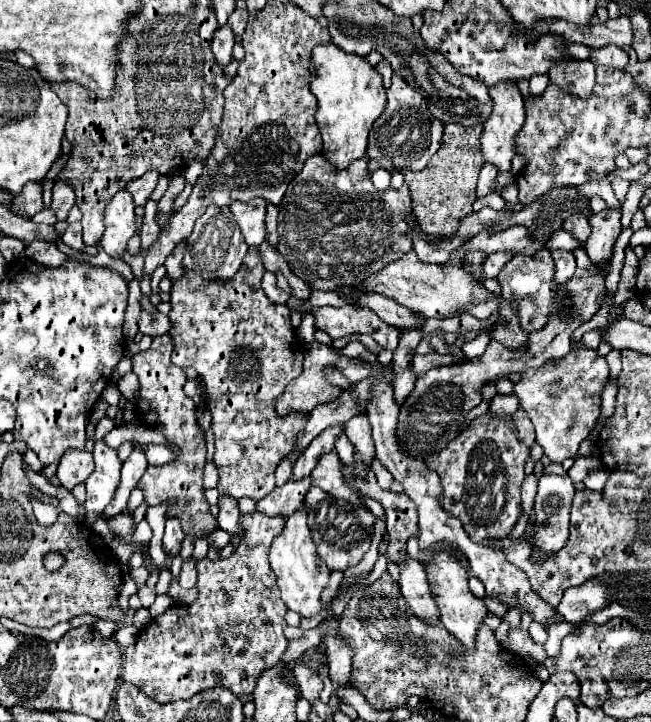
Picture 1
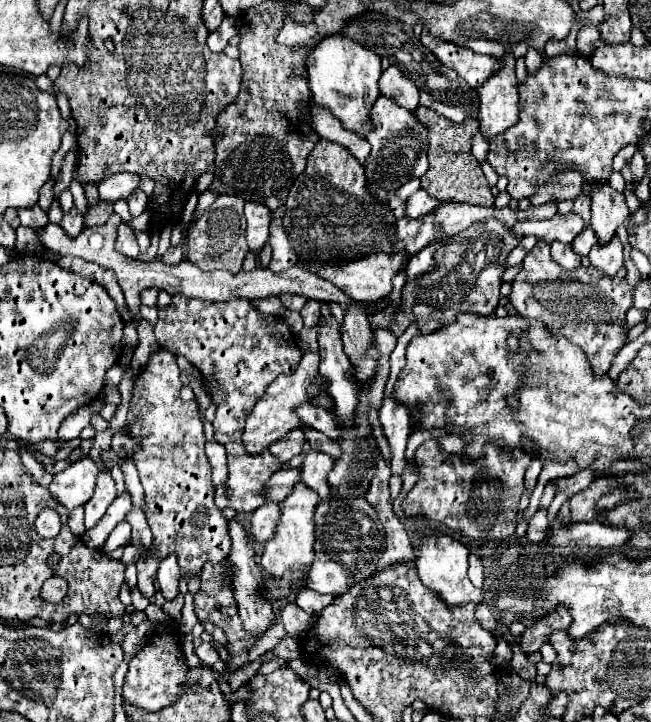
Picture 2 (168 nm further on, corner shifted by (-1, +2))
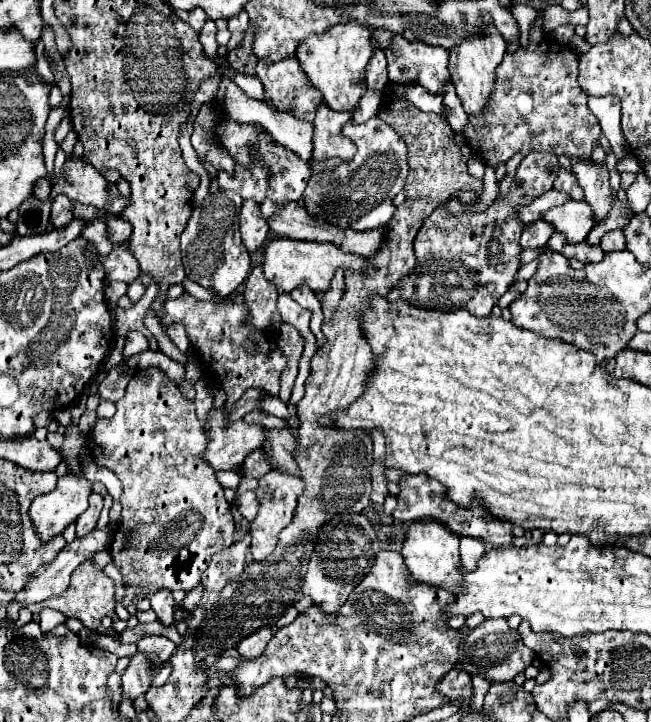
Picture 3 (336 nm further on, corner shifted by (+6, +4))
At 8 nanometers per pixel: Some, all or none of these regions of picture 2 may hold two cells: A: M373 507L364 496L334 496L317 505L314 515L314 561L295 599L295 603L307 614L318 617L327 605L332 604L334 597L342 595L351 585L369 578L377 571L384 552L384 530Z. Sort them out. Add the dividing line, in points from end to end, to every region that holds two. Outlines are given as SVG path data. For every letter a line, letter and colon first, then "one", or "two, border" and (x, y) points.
A: two, border (303, 585), (320, 593), (329, 593), (333, 597)

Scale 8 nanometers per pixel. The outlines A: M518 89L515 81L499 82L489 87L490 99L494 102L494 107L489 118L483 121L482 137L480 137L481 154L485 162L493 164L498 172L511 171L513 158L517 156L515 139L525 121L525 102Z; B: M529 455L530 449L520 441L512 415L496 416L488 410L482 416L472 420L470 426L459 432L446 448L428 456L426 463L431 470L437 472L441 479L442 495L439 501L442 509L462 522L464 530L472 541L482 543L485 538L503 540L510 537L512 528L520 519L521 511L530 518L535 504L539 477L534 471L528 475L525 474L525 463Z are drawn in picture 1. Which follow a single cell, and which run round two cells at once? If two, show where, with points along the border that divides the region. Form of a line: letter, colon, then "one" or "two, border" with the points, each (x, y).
A: one
B: two, border (527, 475), (520, 486), (520, 506), (522, 510)

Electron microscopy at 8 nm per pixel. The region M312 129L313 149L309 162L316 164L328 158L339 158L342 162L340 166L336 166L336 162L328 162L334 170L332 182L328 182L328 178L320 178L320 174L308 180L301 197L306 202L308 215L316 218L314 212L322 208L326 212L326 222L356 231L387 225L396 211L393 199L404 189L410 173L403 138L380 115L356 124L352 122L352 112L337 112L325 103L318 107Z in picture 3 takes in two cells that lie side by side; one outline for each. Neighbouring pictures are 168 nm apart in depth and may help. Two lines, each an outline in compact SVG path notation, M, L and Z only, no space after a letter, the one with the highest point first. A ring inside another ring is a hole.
M320 104L312 123L313 149L309 162L320 163L328 158L339 158L342 162L352 161L356 145L343 133L343 126L352 119L352 112L331 110Z
M380 115L360 124L350 119L344 124L343 133L356 145L356 154L351 162L340 162L340 166L336 166L336 162L328 162L334 170L332 182L328 182L328 178L320 178L320 174L308 180L301 197L306 202L305 209L308 215L316 218L314 212L322 208L326 212L324 220L342 229L349 227L363 231L385 226L396 211L393 199L404 189L410 173L406 142Z

